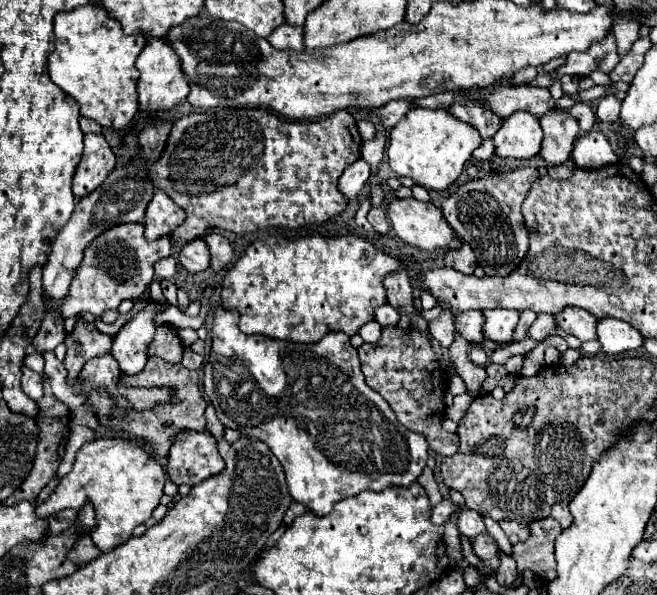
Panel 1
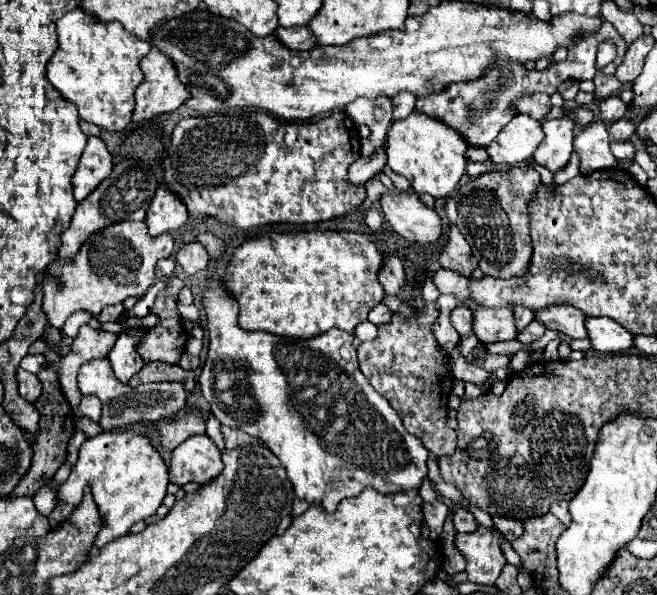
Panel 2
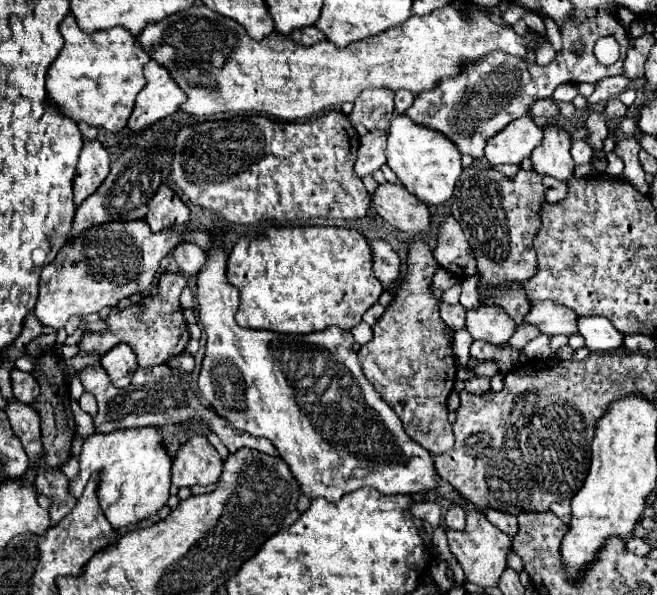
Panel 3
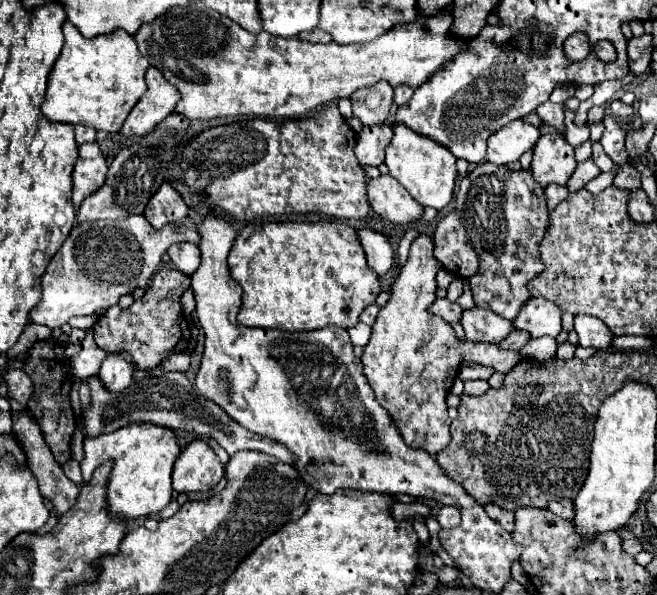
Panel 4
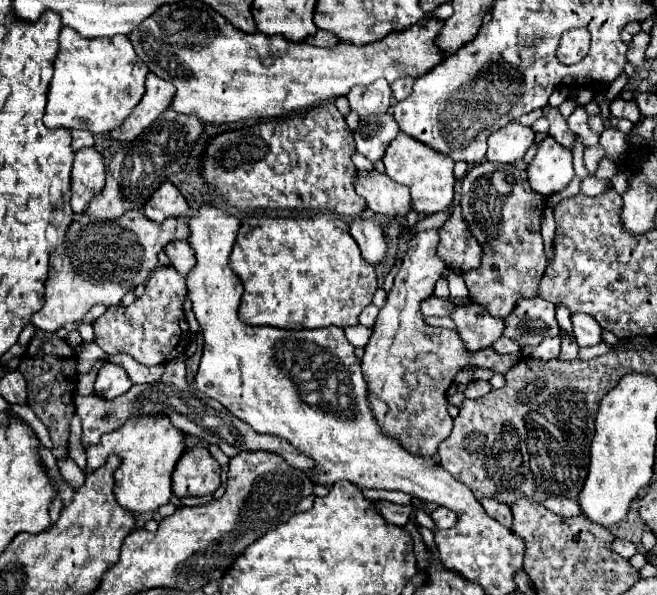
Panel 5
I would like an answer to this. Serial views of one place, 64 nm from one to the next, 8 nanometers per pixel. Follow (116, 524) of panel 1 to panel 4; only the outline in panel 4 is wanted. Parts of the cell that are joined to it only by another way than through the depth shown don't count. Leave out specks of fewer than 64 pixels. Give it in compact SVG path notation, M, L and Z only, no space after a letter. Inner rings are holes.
M130 424L110 434L100 434L94 438L84 438L84 460L80 462L84 486L92 472L104 464L112 462L106 486L106 508L110 518L134 520L160 512L172 500L172 466L180 454L176 438L170 428L156 424Z

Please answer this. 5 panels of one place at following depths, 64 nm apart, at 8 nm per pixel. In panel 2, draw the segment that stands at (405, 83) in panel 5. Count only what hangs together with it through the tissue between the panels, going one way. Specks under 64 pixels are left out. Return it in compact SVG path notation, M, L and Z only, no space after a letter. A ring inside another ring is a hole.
M402 92L398 96L392 98L392 120L400 120L400 118L406 118L416 106L416 96L414 94L408 94L408 92Z

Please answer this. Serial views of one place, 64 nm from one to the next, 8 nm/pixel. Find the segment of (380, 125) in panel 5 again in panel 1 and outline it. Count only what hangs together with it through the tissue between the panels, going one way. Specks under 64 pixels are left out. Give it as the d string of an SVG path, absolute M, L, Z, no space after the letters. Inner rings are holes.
M360 158L354 164L350 164L348 170L342 172L340 180L338 180L338 190L348 198L348 200L356 200L360 190L364 188L366 180L370 176L370 166Z

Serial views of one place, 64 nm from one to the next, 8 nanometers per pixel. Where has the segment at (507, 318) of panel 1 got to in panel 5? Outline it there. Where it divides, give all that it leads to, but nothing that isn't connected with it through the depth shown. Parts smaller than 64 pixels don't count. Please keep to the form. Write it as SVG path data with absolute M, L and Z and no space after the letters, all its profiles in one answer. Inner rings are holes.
M478 304L458 306L450 318L456 322L456 332L470 352L492 346L506 328L504 320L494 318L488 310L480 310Z

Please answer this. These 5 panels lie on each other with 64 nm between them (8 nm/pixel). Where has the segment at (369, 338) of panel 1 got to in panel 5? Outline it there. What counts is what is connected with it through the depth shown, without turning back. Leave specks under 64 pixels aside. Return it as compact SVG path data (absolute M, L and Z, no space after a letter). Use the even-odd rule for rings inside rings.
M356 324L356 326L352 326L352 328L344 328L344 332L346 332L346 338L348 338L348 342L352 344L352 346L366 346L366 342L368 342L368 338L370 338L370 328L366 328L366 326L362 326L362 324Z

